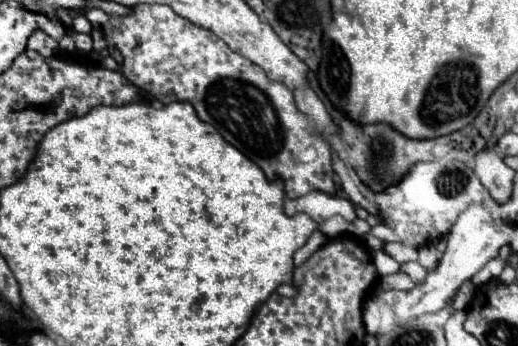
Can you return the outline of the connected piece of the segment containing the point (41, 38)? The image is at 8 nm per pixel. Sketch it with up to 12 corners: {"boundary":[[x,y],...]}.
{"boundary":[[35,30],[27,48],[41,56],[51,56],[57,50],[53,40],[43,30]]}

